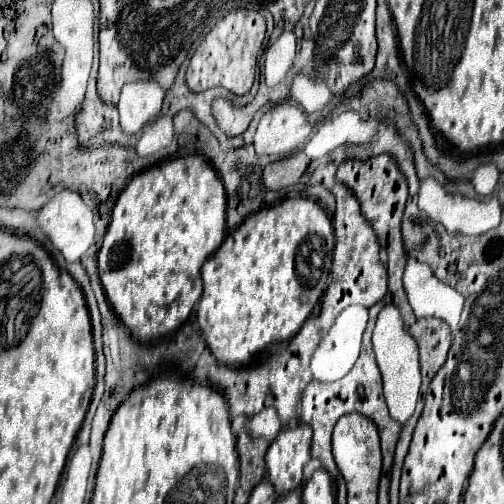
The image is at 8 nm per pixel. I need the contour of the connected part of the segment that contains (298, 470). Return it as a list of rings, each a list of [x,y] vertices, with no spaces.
[[[294,423],[286,425],[268,447],[266,479],[280,497],[302,487],[302,469],[310,459],[310,441],[312,429],[304,423]]]

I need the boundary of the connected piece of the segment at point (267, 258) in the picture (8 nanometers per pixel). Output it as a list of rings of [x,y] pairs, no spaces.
[[[292,195],[274,207],[260,209],[250,215],[236,231],[232,231],[222,247],[204,263],[202,281],[204,293],[200,297],[196,319],[202,337],[208,343],[210,353],[222,365],[246,367],[256,355],[270,351],[274,345],[290,341],[310,311],[330,285],[332,275],[332,253],[334,253],[334,229],[324,207],[308,197]]]

